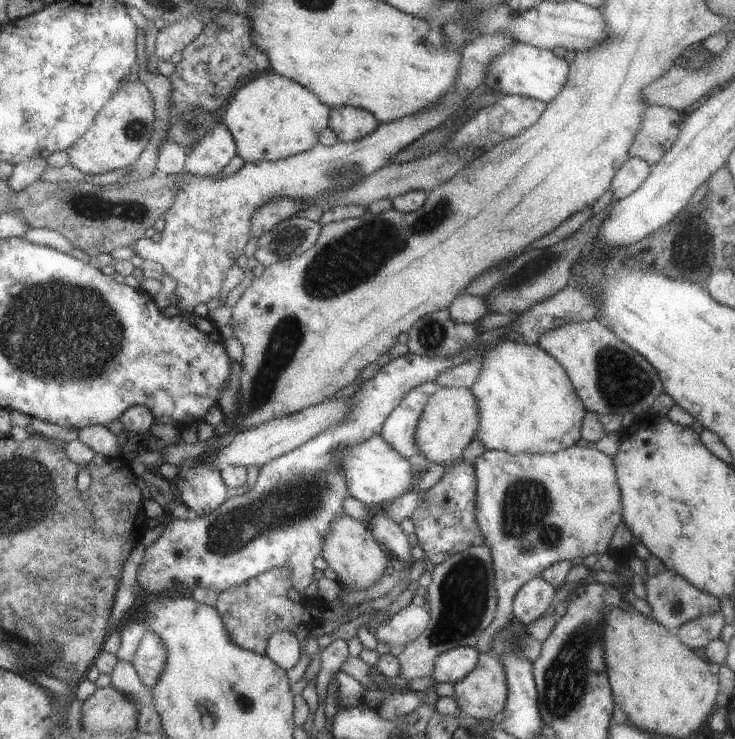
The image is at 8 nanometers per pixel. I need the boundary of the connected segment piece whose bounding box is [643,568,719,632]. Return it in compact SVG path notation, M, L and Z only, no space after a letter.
M665 568L659 574L647 578L645 584L645 602L651 608L650 617L662 624L668 631L675 632L683 623L694 619L699 615L710 615L719 610L718 598L712 597L707 593L699 591L695 585L692 585L681 575Z

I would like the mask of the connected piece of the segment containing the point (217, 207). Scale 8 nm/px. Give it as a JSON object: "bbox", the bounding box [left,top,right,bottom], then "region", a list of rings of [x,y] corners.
{"bbox":[132,33,514,313],"region":[[[505,33],[481,35],[469,41],[460,52],[458,75],[455,75],[454,91],[445,95],[432,107],[417,111],[390,123],[378,123],[373,132],[350,143],[337,141],[332,145],[314,144],[303,152],[276,161],[244,162],[229,176],[184,176],[171,206],[164,212],[164,226],[159,242],[141,237],[132,246],[141,260],[161,265],[163,272],[175,280],[176,306],[181,313],[201,311],[203,305],[221,293],[225,271],[234,265],[242,254],[249,237],[249,219],[253,211],[274,198],[292,198],[311,201],[318,194],[346,189],[359,179],[389,164],[395,153],[421,139],[423,134],[437,128],[463,107],[465,98],[484,82],[490,62],[506,51],[514,40]]]}

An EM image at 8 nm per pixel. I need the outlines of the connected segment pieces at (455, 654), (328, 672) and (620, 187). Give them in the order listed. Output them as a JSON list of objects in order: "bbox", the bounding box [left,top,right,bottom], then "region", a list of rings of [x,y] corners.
[{"bbox":[430,646,478,684],"region":[[[456,646],[435,657],[430,676],[432,682],[451,682],[454,684],[467,672],[471,671],[477,662],[478,651],[475,647]]]},{"bbox":[314,639,349,703],"region":[[[342,639],[332,640],[319,654],[320,668],[314,680],[318,703],[325,700],[327,683],[333,679],[333,674],[339,670],[340,664],[349,656],[347,641]]]},{"bbox":[610,156,650,201],"region":[[[628,156],[610,180],[611,200],[618,201],[631,194],[647,178],[649,171],[650,165],[644,160]]]}]

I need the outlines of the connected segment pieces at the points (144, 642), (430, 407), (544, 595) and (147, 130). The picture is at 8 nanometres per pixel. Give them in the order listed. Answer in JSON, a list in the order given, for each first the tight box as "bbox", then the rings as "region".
[{"bbox":[129,629,165,689],"region":[[[147,629],[129,661],[139,680],[150,689],[159,678],[165,659],[164,642],[153,631]]]},{"bbox":[414,387,478,465],"region":[[[439,387],[425,402],[414,430],[416,451],[431,464],[451,465],[474,439],[478,427],[478,406],[467,387]]]},{"bbox":[510,575,556,626],"region":[[[539,575],[530,578],[512,598],[510,618],[527,626],[547,610],[556,591]]]},{"bbox":[65,78,153,174],"region":[[[127,78],[95,113],[87,130],[65,150],[72,167],[86,174],[103,174],[131,165],[141,154],[153,130],[151,95],[141,81]]]}]

